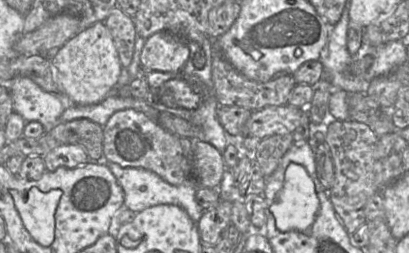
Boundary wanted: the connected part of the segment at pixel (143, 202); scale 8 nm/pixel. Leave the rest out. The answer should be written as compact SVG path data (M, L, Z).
M108 162L107 165L123 189L124 205L133 212L138 213L146 208L159 204L173 204L184 209L189 217L198 224L204 211L196 201L197 185L172 185L151 170L136 167L122 167L113 162Z

